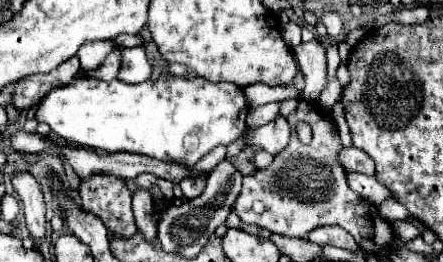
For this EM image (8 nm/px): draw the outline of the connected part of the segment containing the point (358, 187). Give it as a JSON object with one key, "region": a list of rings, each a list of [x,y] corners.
{"region":[[[347,174],[347,184],[353,192],[361,194],[367,202],[379,206],[383,200],[393,198],[389,190],[385,190],[373,176],[363,176],[363,174]]]}

